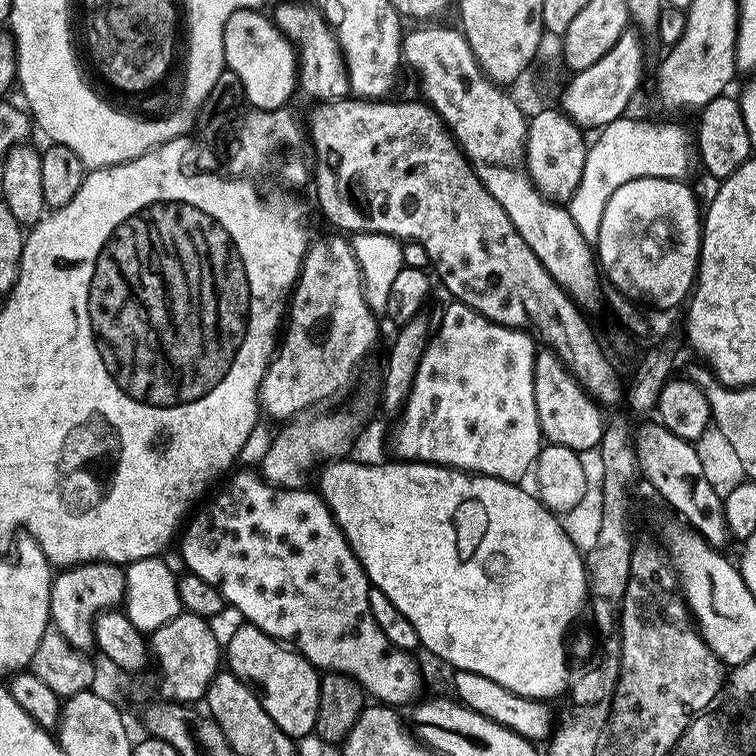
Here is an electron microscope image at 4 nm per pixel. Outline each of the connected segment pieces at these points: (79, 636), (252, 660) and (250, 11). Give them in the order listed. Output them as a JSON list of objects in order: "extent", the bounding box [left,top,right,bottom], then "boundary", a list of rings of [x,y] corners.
[{"extent":[50,564,125,650],"boundary":[[[74,564],[55,573],[50,594],[51,623],[75,648],[88,650],[96,643],[92,621],[97,613],[112,610],[124,599],[125,569],[119,564]]]},{"extent":[226,622,321,738],"boundary":[[[247,622],[241,623],[241,628],[226,640],[226,668],[233,672],[243,684],[251,686],[260,697],[260,705],[274,718],[274,722],[287,736],[301,738],[307,732],[311,733],[316,727],[318,714],[318,690],[320,689],[321,673],[318,669],[291,647],[285,646],[273,636],[265,634],[261,628],[255,628]]]},{"extent":[222,8,298,109],"boundary":[[[236,8],[234,14],[226,18],[226,26],[222,30],[224,62],[227,71],[237,76],[243,99],[248,99],[253,109],[283,109],[292,91],[298,88],[298,52],[293,41],[269,17],[267,20],[264,14],[255,8]]]}]

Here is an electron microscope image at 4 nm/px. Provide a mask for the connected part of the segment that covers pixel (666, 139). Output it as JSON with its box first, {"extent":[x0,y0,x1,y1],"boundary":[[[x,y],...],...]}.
{"extent":[566,117,694,246],"boundary":[[[620,117],[601,127],[598,138],[594,142],[591,141],[588,147],[579,186],[566,202],[568,213],[589,246],[596,243],[605,204],[618,186],[639,177],[685,179],[690,168],[690,156],[692,154],[693,157],[694,154],[690,132],[680,126],[672,128],[668,122],[660,128],[652,122],[630,117]]]}

